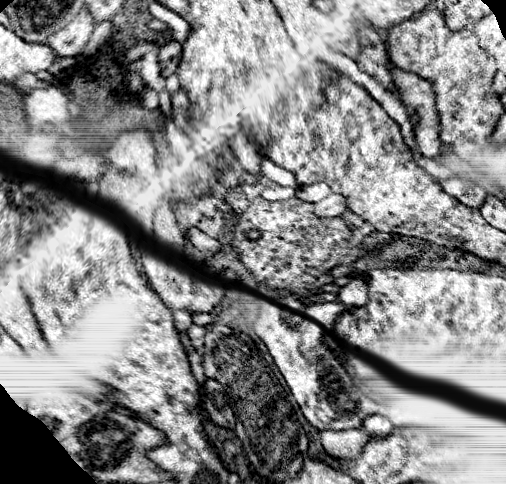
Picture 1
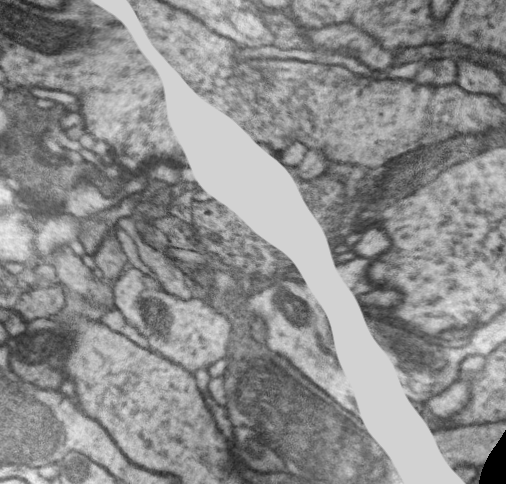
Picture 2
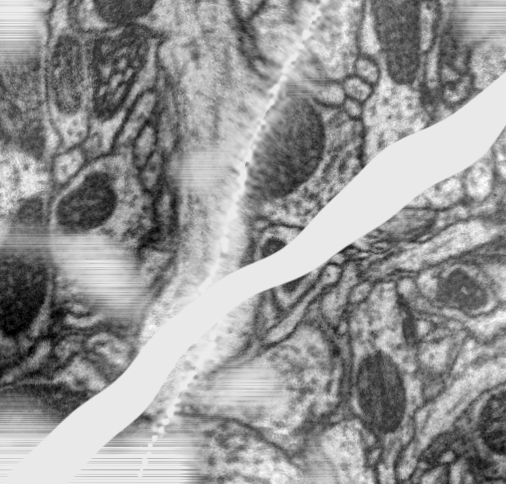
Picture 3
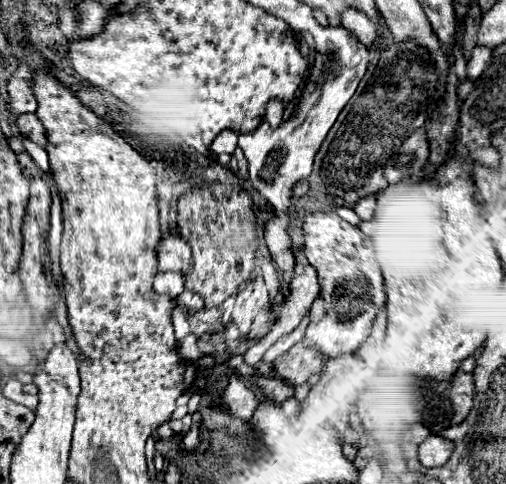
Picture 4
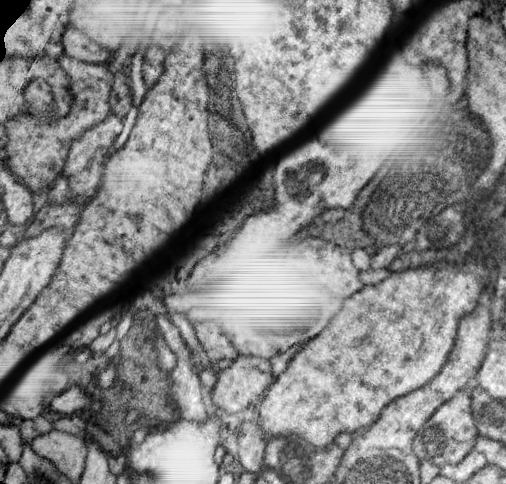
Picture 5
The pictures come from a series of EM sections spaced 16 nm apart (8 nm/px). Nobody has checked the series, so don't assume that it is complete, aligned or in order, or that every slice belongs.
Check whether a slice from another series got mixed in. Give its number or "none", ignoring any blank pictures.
3

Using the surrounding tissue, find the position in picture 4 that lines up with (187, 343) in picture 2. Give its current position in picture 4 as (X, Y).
(352, 255)

